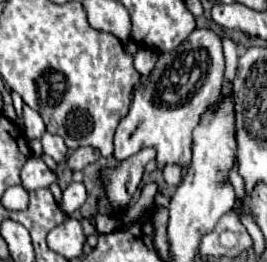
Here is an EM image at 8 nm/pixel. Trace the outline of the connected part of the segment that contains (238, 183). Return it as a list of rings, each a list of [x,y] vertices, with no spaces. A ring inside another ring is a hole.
[[[234,166],[232,172],[230,172],[230,180],[232,180],[234,190],[236,190],[236,194],[238,194],[238,206],[242,208],[242,198],[244,198],[244,180],[238,176],[238,168],[236,168],[236,166]]]

